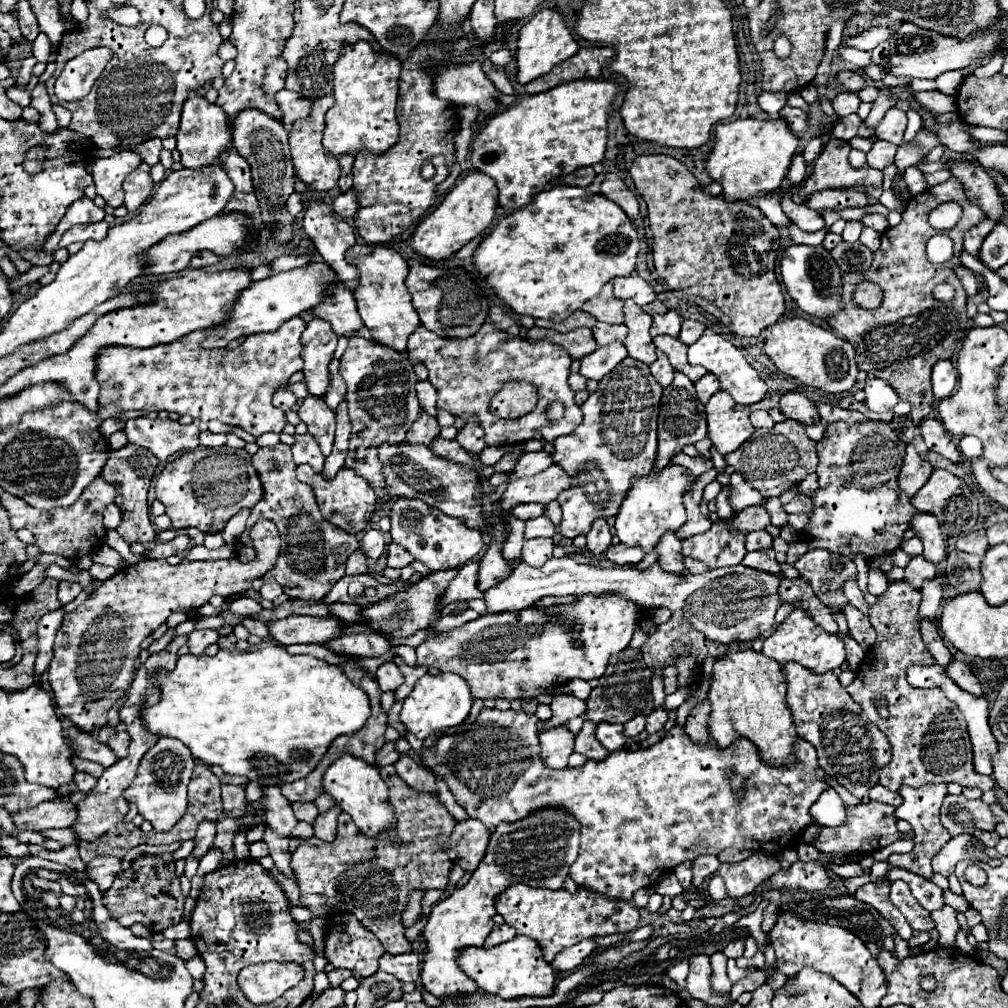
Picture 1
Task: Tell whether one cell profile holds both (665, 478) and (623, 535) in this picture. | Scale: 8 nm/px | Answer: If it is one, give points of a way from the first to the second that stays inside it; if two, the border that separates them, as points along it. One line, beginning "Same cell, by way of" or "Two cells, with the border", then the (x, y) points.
Same cell, by way of (632, 521), (624, 534)

